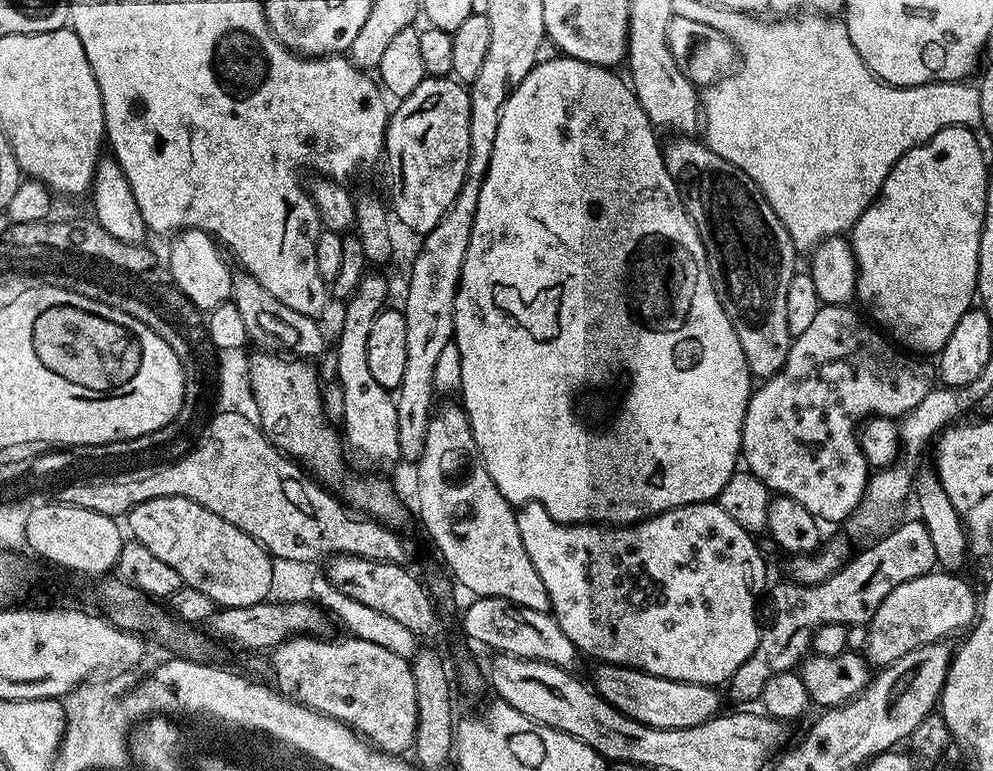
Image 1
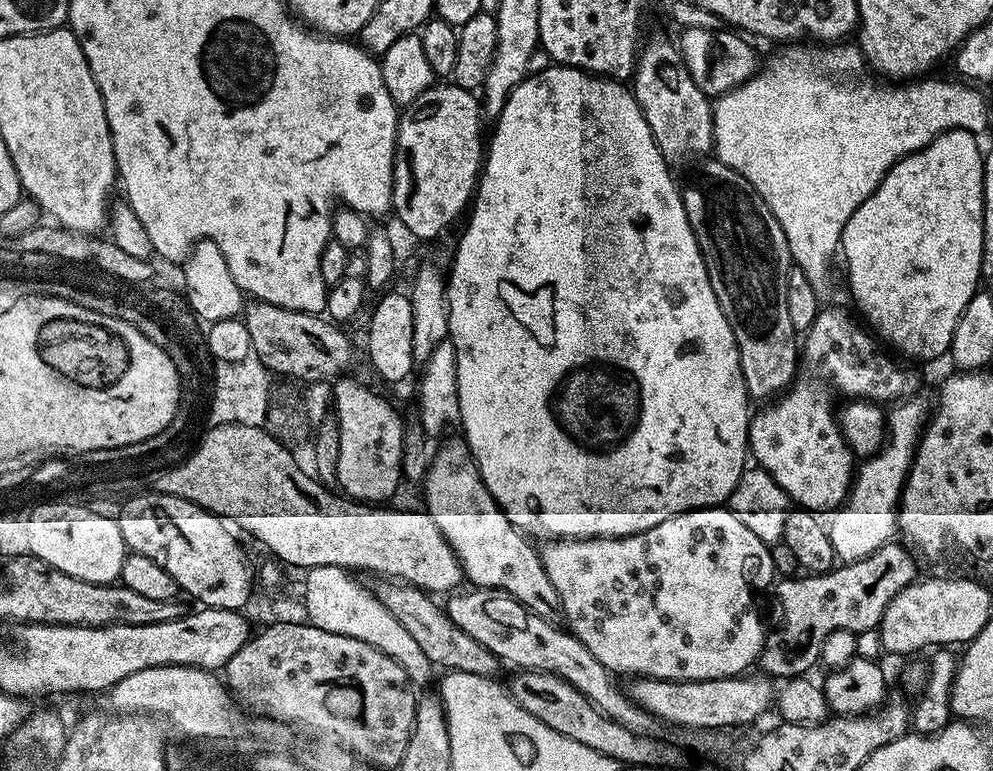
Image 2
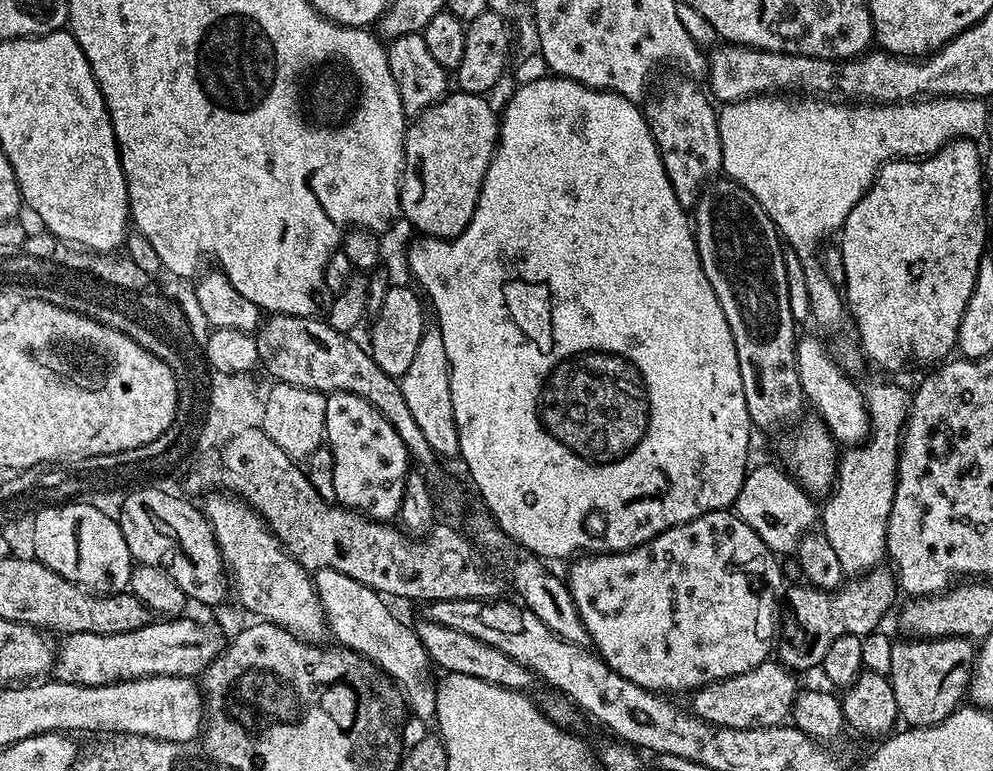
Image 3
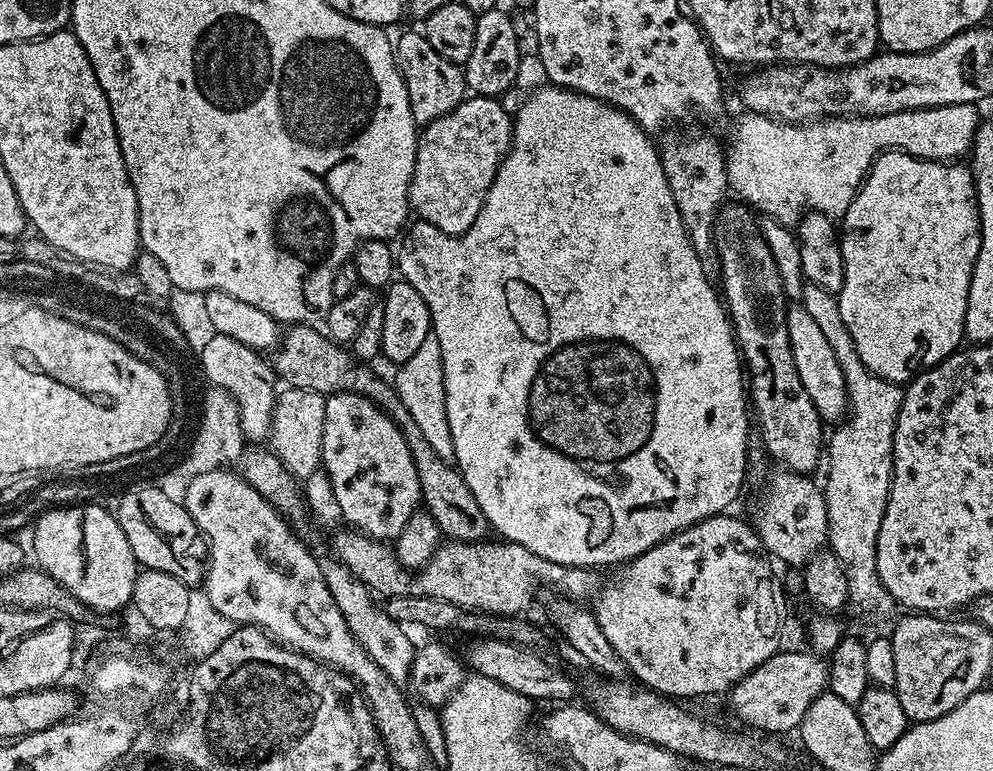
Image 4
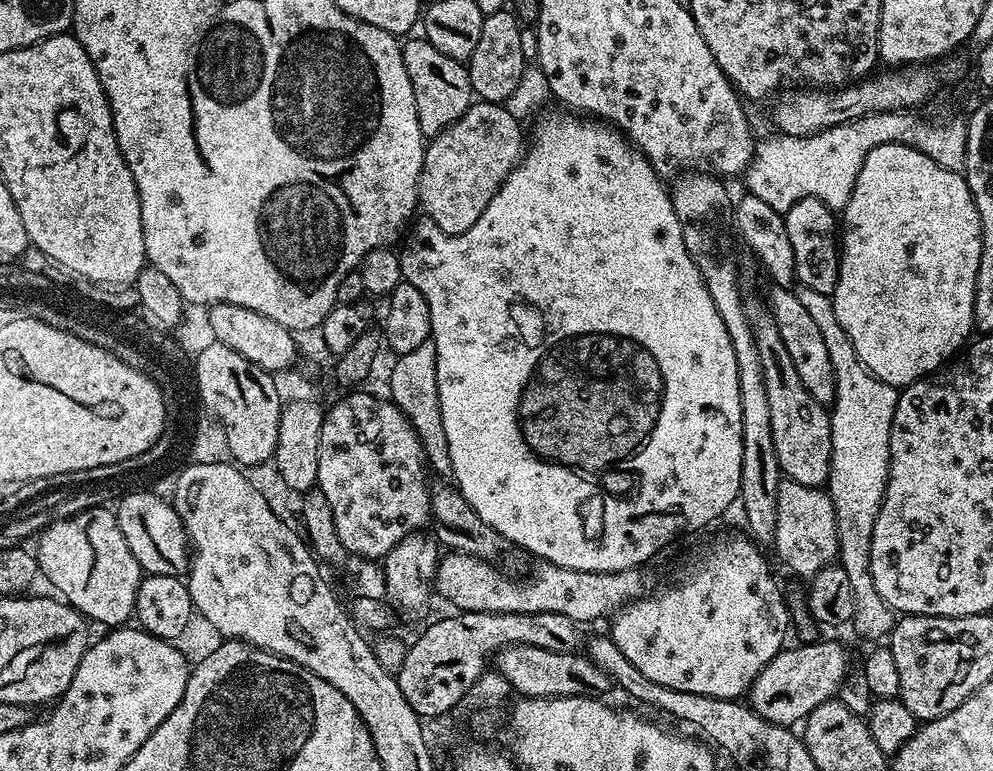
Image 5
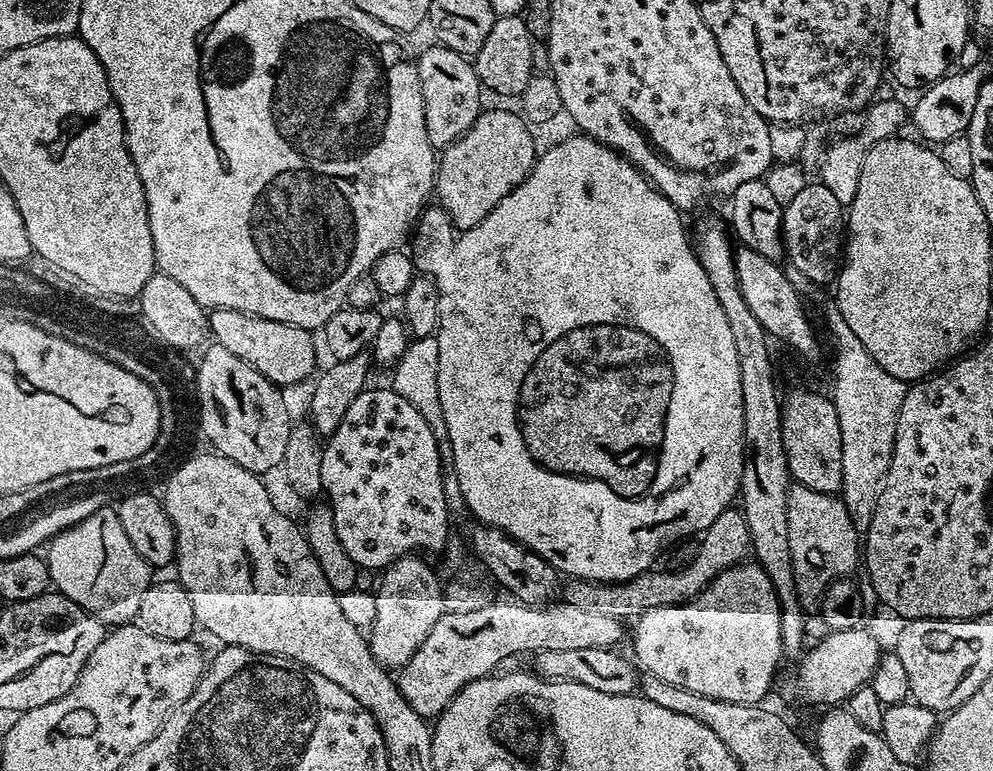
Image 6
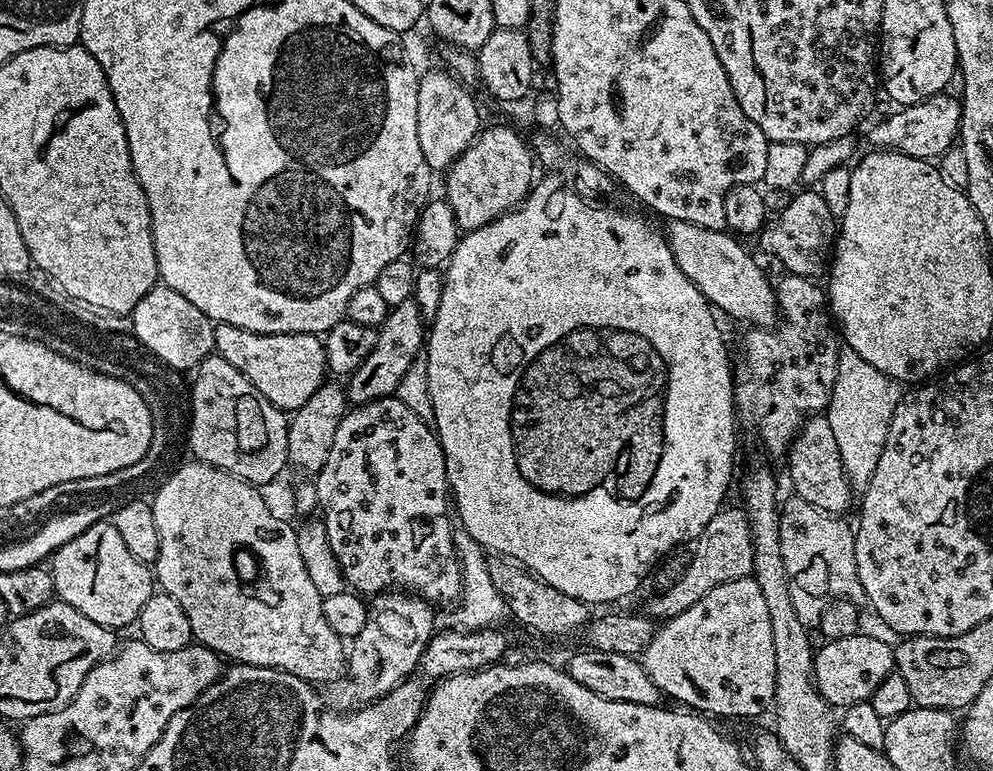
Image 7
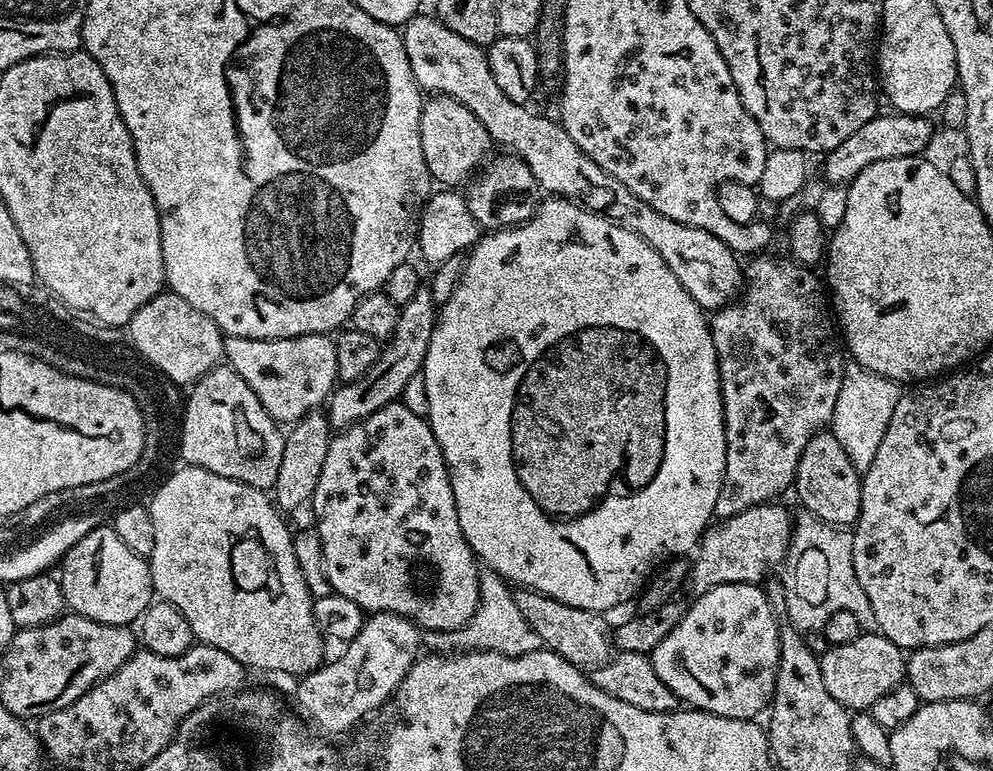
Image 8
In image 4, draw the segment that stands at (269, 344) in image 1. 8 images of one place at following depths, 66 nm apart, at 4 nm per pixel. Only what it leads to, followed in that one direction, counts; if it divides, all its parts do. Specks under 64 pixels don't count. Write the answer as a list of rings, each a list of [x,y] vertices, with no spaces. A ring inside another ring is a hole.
[[[311,324],[291,325],[281,335],[271,353],[272,371],[281,381],[285,380],[285,385],[304,391],[323,394],[359,392],[361,396],[372,400],[396,423],[398,430],[402,430],[402,438],[406,438],[406,446],[410,446],[410,458],[414,458],[414,470],[418,470],[420,499],[428,515],[434,518],[434,522],[438,522],[441,537],[449,540],[483,541],[487,537],[484,535],[490,532],[490,525],[486,514],[482,514],[482,506],[474,502],[474,494],[470,494],[470,486],[466,486],[460,469],[438,458],[387,379],[384,381],[382,377],[375,376],[368,369],[371,367],[367,363],[357,362],[351,351],[345,350],[318,329]]]

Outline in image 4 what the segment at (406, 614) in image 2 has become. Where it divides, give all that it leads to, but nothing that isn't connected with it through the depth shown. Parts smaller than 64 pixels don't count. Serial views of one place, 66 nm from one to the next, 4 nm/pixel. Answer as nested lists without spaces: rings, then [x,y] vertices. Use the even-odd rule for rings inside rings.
[[[472,638],[468,649],[462,652],[462,659],[475,675],[494,678],[494,682],[502,682],[514,694],[522,694],[527,700],[556,700],[552,702],[568,702],[576,692],[576,684],[567,680],[548,660],[543,660],[533,649],[512,643],[511,640],[495,638]]]

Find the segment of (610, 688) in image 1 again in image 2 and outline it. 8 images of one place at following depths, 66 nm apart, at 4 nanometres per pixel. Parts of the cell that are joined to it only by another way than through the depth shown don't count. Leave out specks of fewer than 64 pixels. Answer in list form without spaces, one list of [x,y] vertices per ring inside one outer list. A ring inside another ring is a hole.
[[[741,674],[730,678],[709,680],[659,680],[642,676],[631,681],[626,691],[642,710],[665,725],[677,724],[677,729],[719,728],[733,730],[739,724],[752,724],[774,704],[774,684],[767,675]]]

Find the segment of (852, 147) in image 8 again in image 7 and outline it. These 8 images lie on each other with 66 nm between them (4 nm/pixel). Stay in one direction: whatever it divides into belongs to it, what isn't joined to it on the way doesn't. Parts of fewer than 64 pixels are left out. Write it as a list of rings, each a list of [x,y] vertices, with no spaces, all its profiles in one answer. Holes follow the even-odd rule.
[[[948,94],[930,96],[917,104],[905,104],[889,111],[868,132],[871,147],[876,150],[901,152],[910,158],[935,161],[953,147],[958,138],[958,128],[954,123],[954,100]]]

